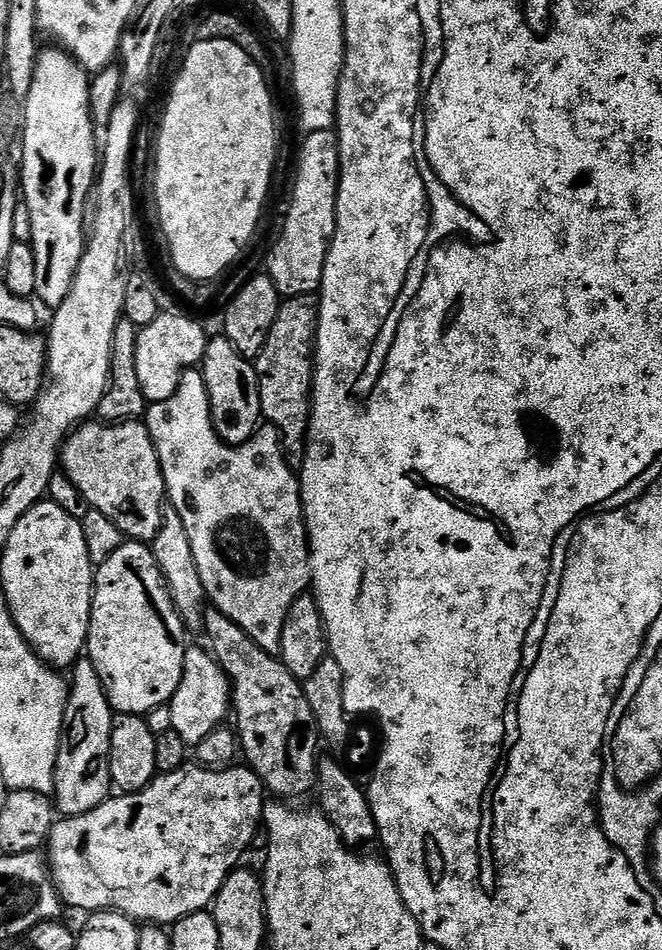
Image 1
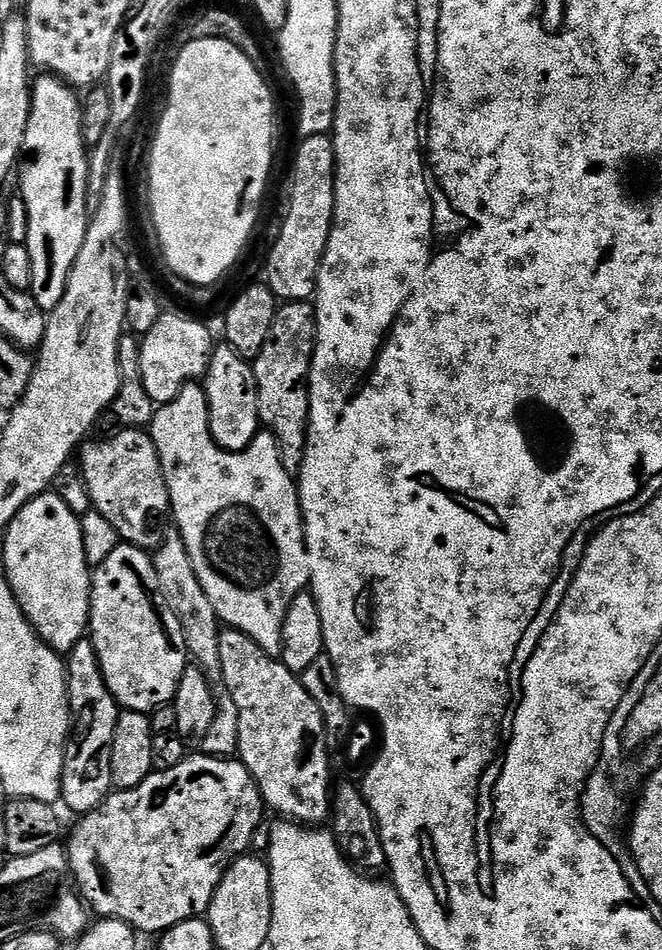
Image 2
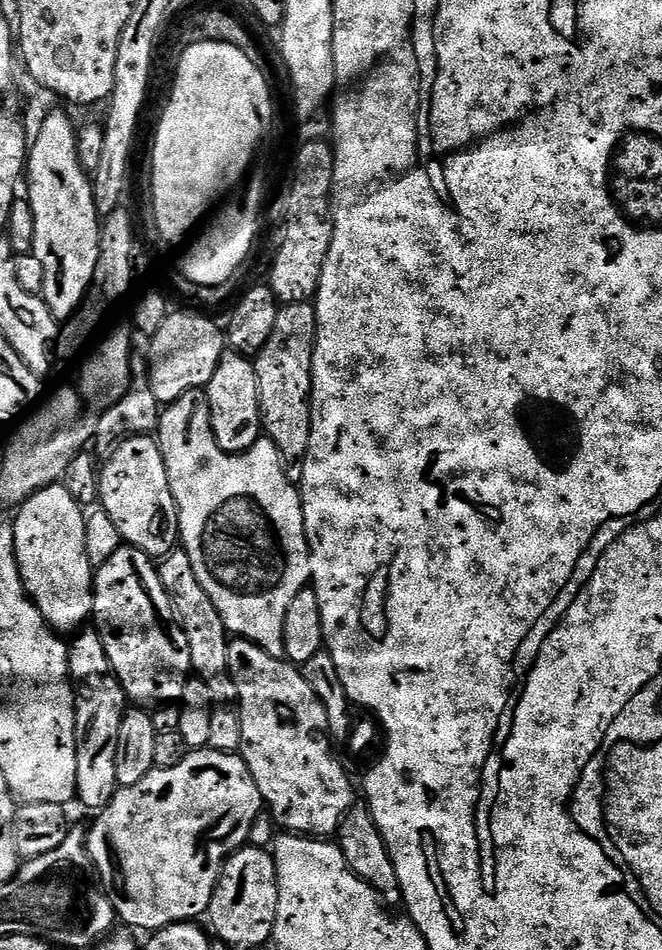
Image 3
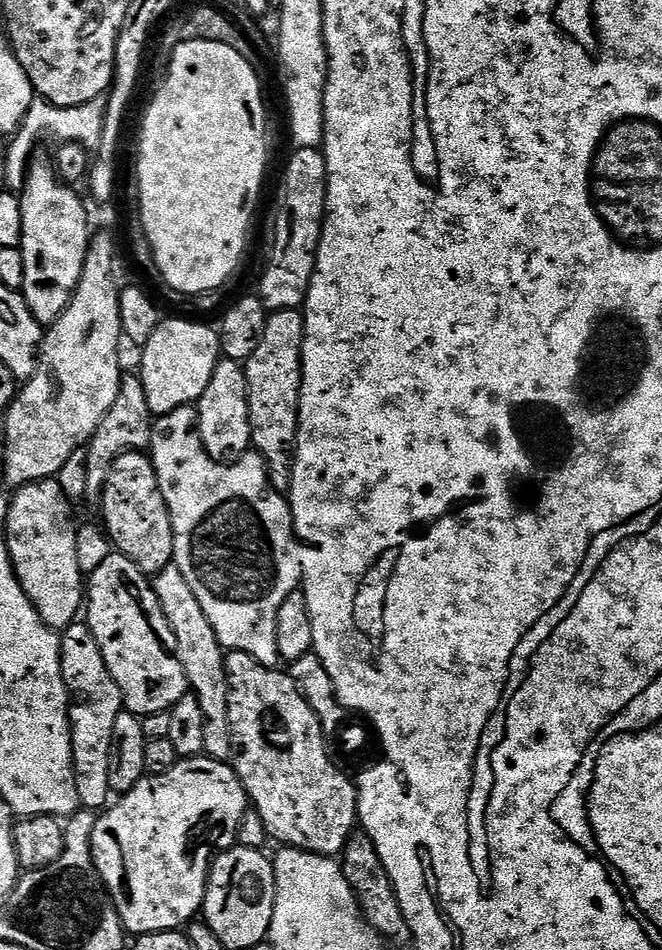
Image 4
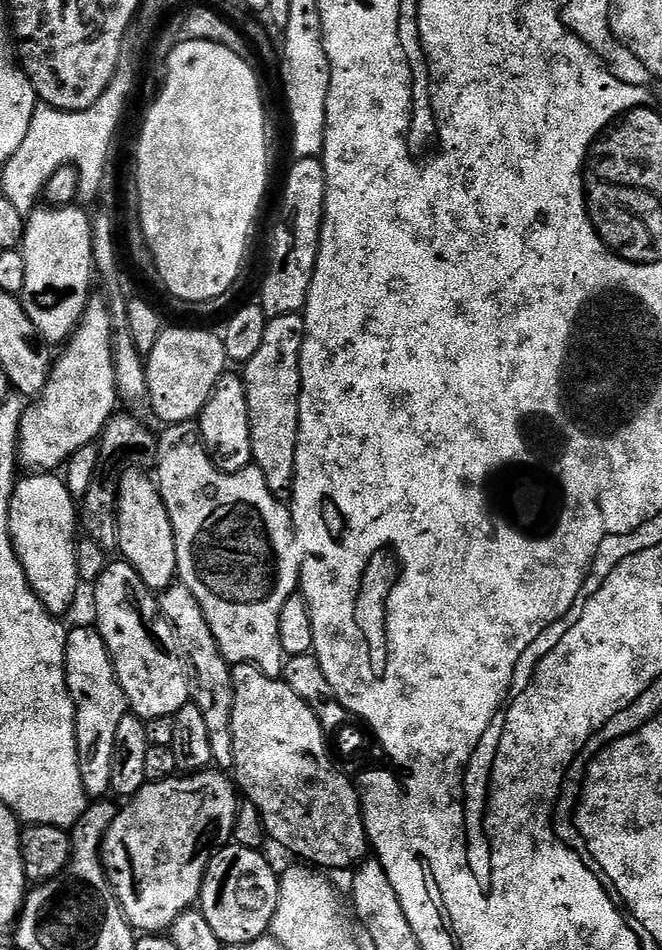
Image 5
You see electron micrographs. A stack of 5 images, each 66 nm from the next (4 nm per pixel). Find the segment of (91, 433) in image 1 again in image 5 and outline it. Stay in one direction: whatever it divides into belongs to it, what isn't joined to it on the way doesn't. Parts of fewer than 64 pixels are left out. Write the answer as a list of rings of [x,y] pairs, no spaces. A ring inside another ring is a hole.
[[[128,470],[120,476],[120,485],[116,487],[116,538],[118,552],[124,555],[121,557],[153,593],[159,594],[177,579],[178,554],[170,514],[160,496],[157,481],[149,473],[148,476],[144,470]]]

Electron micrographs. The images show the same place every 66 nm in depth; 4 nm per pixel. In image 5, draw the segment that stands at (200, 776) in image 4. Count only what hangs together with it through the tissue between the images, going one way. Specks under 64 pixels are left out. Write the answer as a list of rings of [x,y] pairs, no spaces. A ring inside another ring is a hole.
[[[201,770],[191,774],[181,775],[179,778],[171,778],[158,781],[156,783],[145,783],[144,787],[131,797],[130,802],[125,808],[121,807],[117,811],[114,822],[108,827],[108,833],[104,835],[102,841],[102,859],[104,861],[104,871],[108,873],[108,882],[115,892],[118,902],[122,906],[124,916],[133,929],[139,930],[144,934],[160,934],[165,930],[171,929],[174,918],[178,918],[178,914],[189,911],[199,901],[200,887],[203,884],[204,872],[207,870],[210,853],[213,851],[215,840],[218,842],[228,842],[232,840],[232,827],[236,824],[236,810],[238,807],[238,788],[231,779],[228,780],[223,771],[220,770]]]

